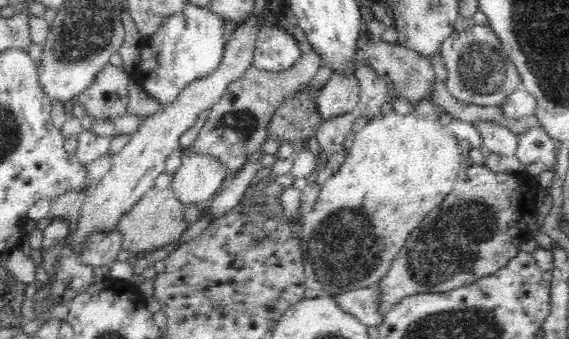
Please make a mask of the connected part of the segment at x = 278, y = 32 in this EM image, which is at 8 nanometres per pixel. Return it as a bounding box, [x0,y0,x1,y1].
[252,21,301,72]

